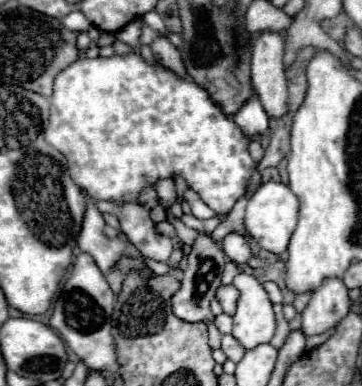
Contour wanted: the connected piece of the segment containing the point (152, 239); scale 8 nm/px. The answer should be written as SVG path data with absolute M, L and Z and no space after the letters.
M98 202L96 206L100 212L110 212L118 218L120 230L142 252L142 256L158 262L168 262L174 244L168 236L160 236L154 230L150 212L144 206L140 206L138 202Z

